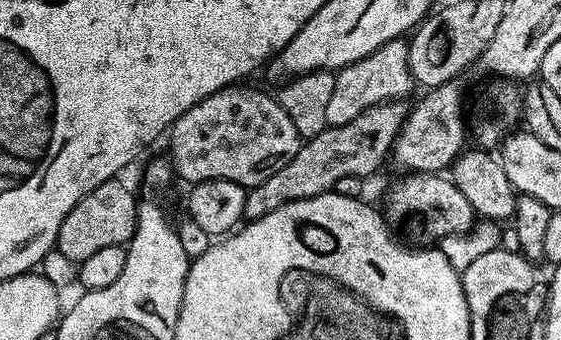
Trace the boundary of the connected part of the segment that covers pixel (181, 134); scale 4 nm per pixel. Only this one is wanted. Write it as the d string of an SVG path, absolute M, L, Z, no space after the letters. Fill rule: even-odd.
M244 84L224 86L218 92L203 98L194 108L182 112L167 135L172 145L170 161L177 179L185 178L188 184L205 182L206 180L234 180L234 184L251 188L262 184L264 180L274 176L280 168L286 166L299 152L302 139L290 116L282 109L279 101L260 90L251 90Z

